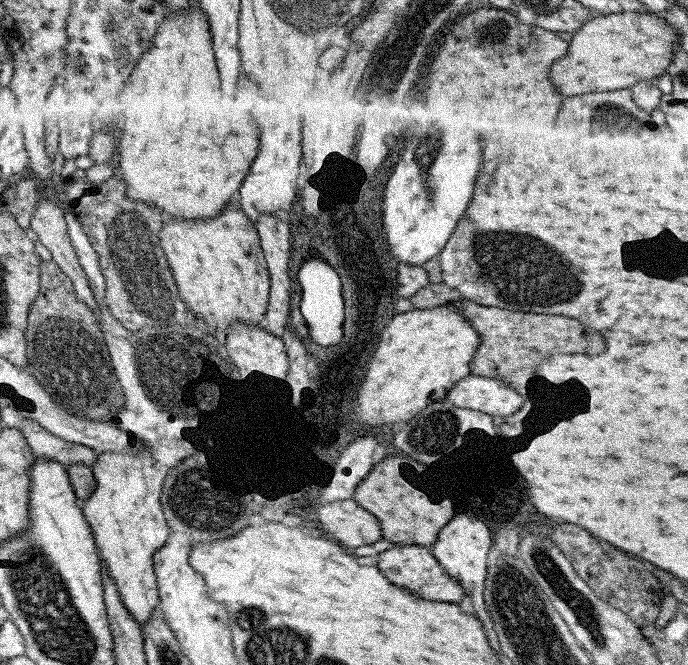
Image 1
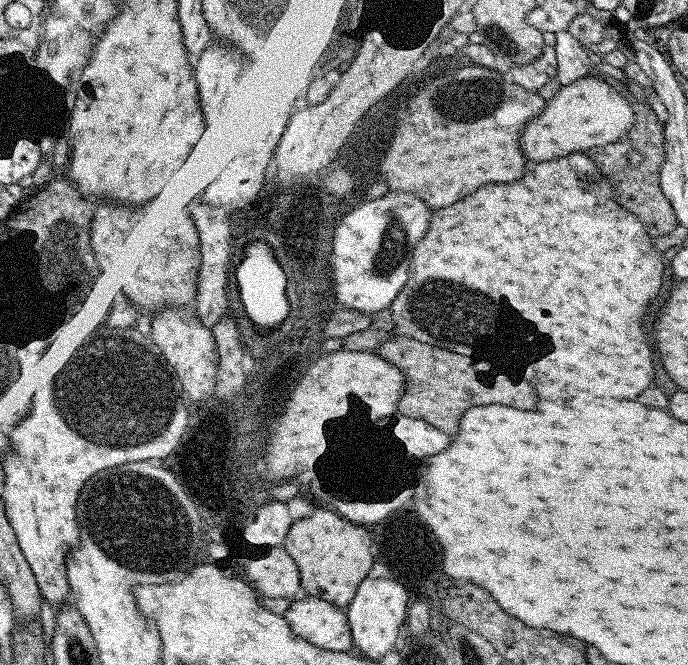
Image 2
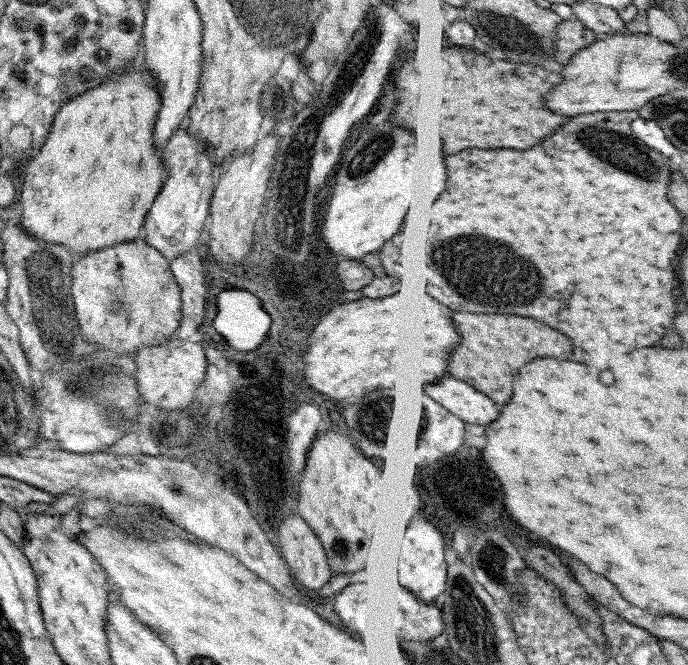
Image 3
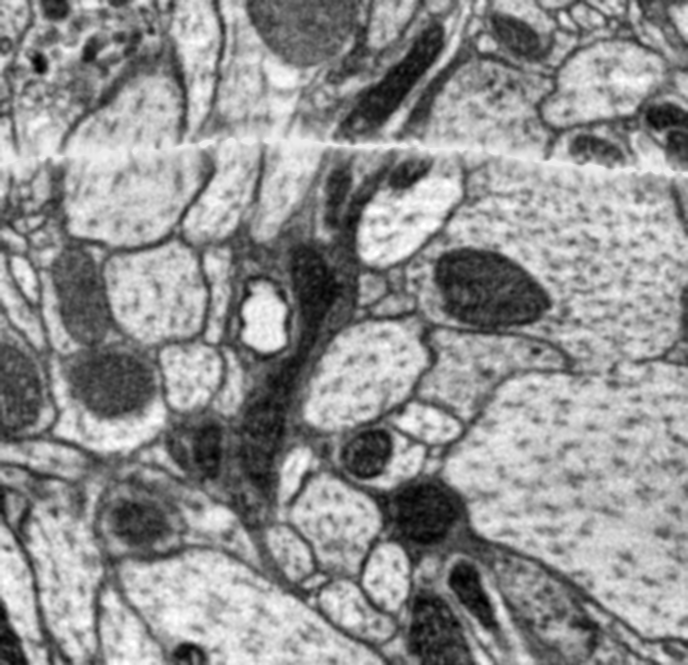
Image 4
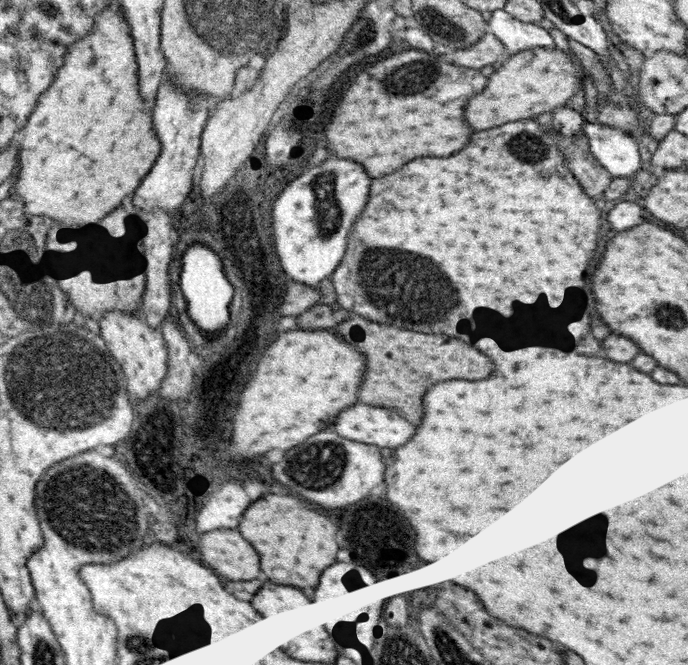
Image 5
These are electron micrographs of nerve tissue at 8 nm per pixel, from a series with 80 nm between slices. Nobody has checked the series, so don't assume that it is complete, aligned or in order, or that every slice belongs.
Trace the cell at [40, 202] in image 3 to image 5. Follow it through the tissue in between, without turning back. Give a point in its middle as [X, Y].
[87, 148]

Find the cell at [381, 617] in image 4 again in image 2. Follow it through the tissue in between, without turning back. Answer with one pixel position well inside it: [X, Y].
[318, 622]

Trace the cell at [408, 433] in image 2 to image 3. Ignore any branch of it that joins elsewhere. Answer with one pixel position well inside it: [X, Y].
[458, 399]

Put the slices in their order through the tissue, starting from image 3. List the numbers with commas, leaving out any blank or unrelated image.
3, 4, 1, 5, 2

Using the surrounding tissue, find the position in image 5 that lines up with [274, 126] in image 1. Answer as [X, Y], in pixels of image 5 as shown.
[171, 148]

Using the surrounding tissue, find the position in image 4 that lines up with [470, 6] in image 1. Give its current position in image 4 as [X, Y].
[458, 56]

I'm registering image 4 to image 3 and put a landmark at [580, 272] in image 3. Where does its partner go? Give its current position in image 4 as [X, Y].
[601, 298]

